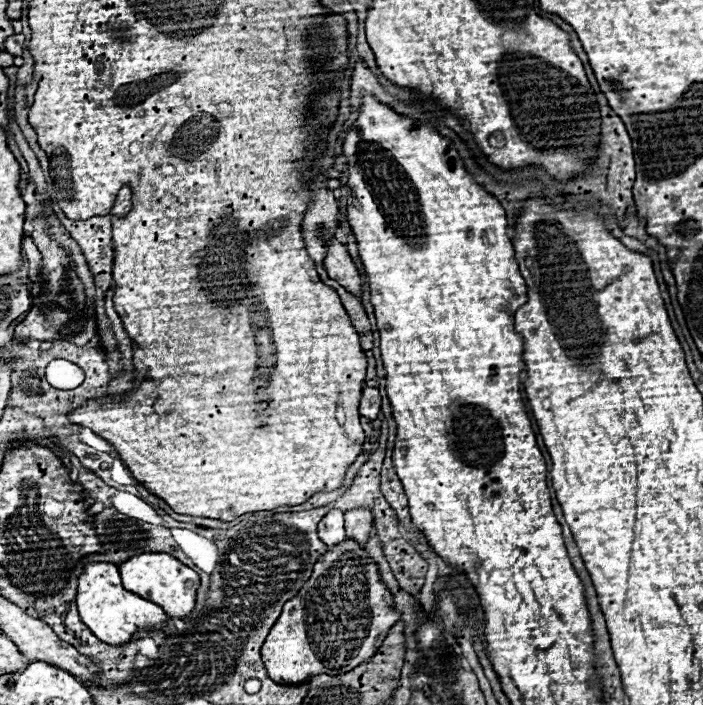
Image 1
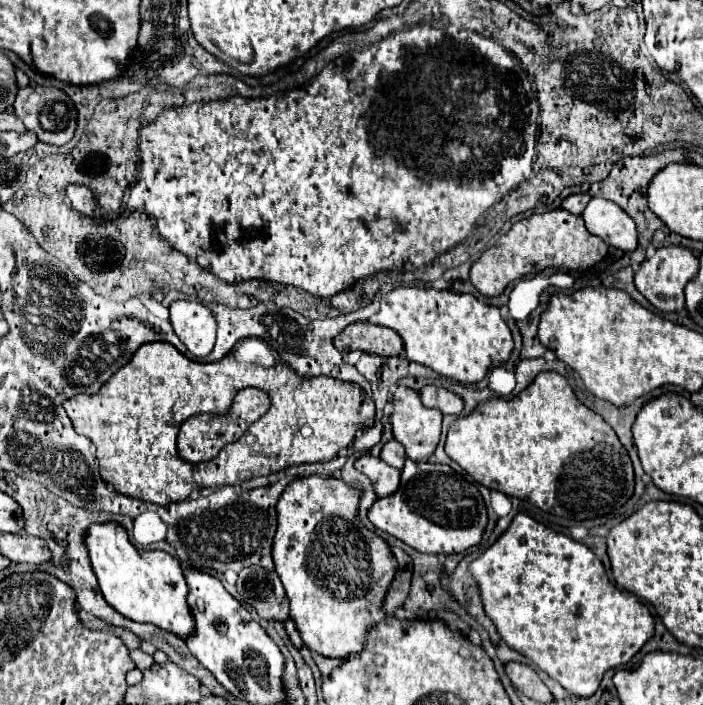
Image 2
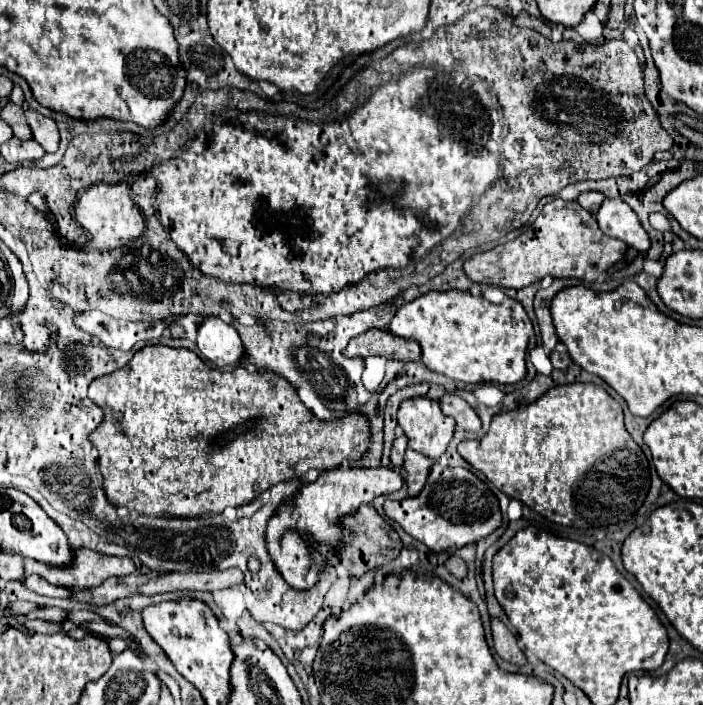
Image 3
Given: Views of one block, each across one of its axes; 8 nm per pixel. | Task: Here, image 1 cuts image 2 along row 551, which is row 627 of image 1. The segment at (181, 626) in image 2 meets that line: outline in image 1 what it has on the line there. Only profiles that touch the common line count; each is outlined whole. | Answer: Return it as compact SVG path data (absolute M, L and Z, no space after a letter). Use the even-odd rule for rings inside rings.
M112 562L84 564L78 576L76 606L78 606L80 620L90 628L90 632L98 640L112 646L126 644L128 640L132 640L132 634L140 628L162 628L164 622L168 620L166 612L158 604L152 604L150 600L144 600L142 596L136 596L134 592L122 588L118 566Z

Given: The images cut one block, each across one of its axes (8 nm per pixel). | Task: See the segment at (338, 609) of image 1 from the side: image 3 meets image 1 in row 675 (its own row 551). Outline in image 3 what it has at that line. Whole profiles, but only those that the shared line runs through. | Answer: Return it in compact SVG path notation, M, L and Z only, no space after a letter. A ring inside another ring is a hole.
M334 468L324 470L314 482L302 484L296 494L282 502L266 526L266 548L280 576L294 590L310 590L320 582L326 566L338 562L338 550L344 546L342 518L356 514L362 504L376 496L400 490L402 476L390 468ZM296 528L304 528L304 538ZM316 546L328 546L332 552L320 554Z

